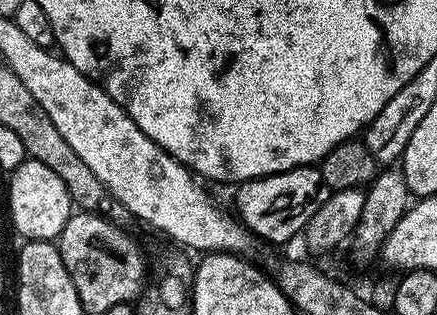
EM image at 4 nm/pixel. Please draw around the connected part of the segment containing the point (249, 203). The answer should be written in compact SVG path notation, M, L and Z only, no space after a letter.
M312 165L279 171L277 175L264 175L260 179L248 179L239 184L235 191L234 211L240 223L257 240L265 239L268 243L284 243L295 235L299 236L330 194L322 173Z

